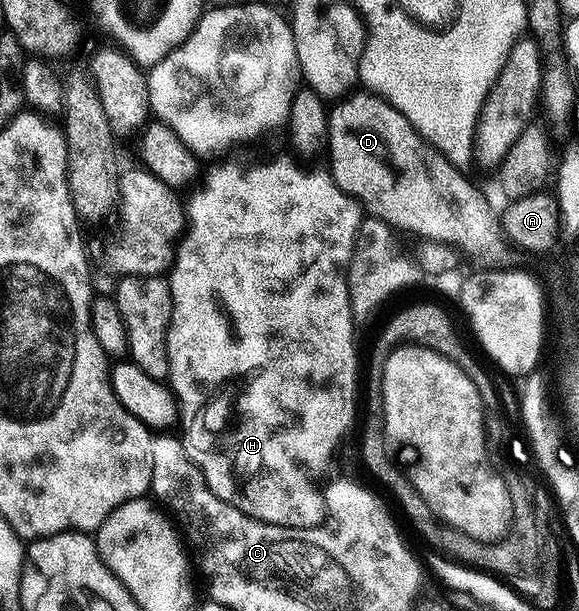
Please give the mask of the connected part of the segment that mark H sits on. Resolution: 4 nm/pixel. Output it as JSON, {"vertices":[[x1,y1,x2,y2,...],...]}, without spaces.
{"vertices":[[270,161,267,165,254,165,251,169,241,169,238,165,218,165,210,174,201,182,202,190,195,195,191,201,188,201,188,224,184,230,184,236,179,240,174,255,174,263,168,273,170,282,170,294,172,295,172,319,168,327,168,335,166,336,166,346,168,347,168,367,170,368,170,376,168,384,174,391,174,396,178,399,178,407,183,418,190,417,190,422,186,425,186,430,180,433,182,446,186,448,188,459,192,459,198,465,203,473,211,478,223,477,226,481,235,481,242,488,242,501,240,500,240,508,242,508,248,516,254,517,257,521,266,521,269,525,287,525,289,529,311,529,322,524,326,520,328,512,326,508,326,494,323,486,318,486,318,480,322,477,322,472,330,465,330,460,334,457,334,452,338,449,338,444,342,441,342,436,350,429,350,424,354,421,354,400,360,397,360,377,358,381,358,349,354,346,354,324,356,318,350,309,350,292,348,291,348,283,346,282,346,274,344,272,350,263,350,256,354,250,354,240,358,237,358,228,364,216,364,210,353,197,349,197,344,191,340,191,340,187,335,183,329,172,322,173,305,173,304,170,298,169,299,162,294,161]]}

